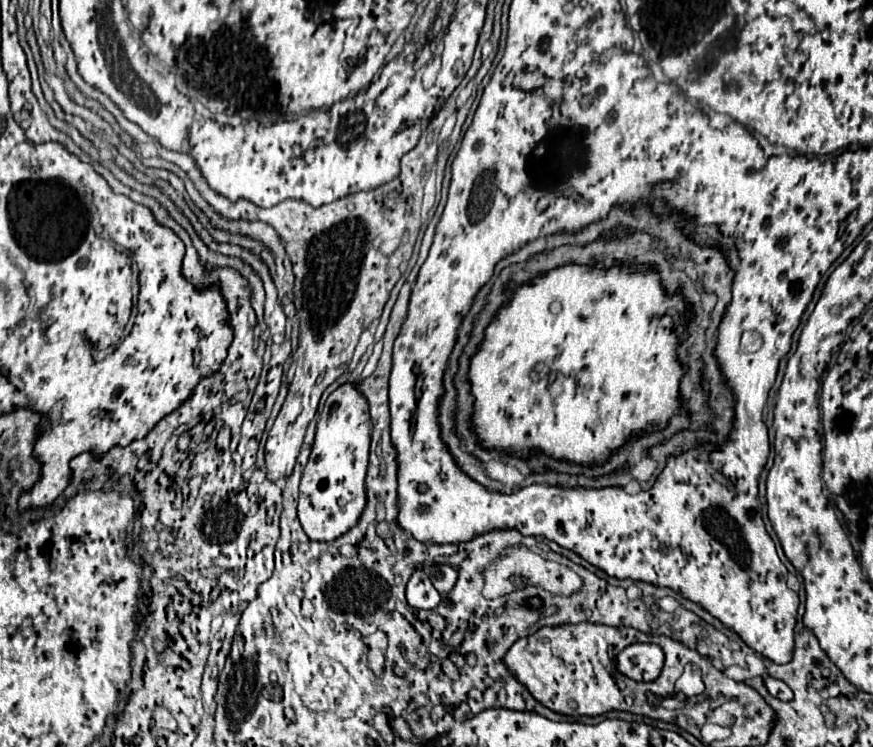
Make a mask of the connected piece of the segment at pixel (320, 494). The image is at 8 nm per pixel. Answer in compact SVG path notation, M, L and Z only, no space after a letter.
M353 385L333 391L319 415L309 463L303 469L299 521L313 541L333 541L357 525L365 509L365 477L370 450L370 415L365 397Z

